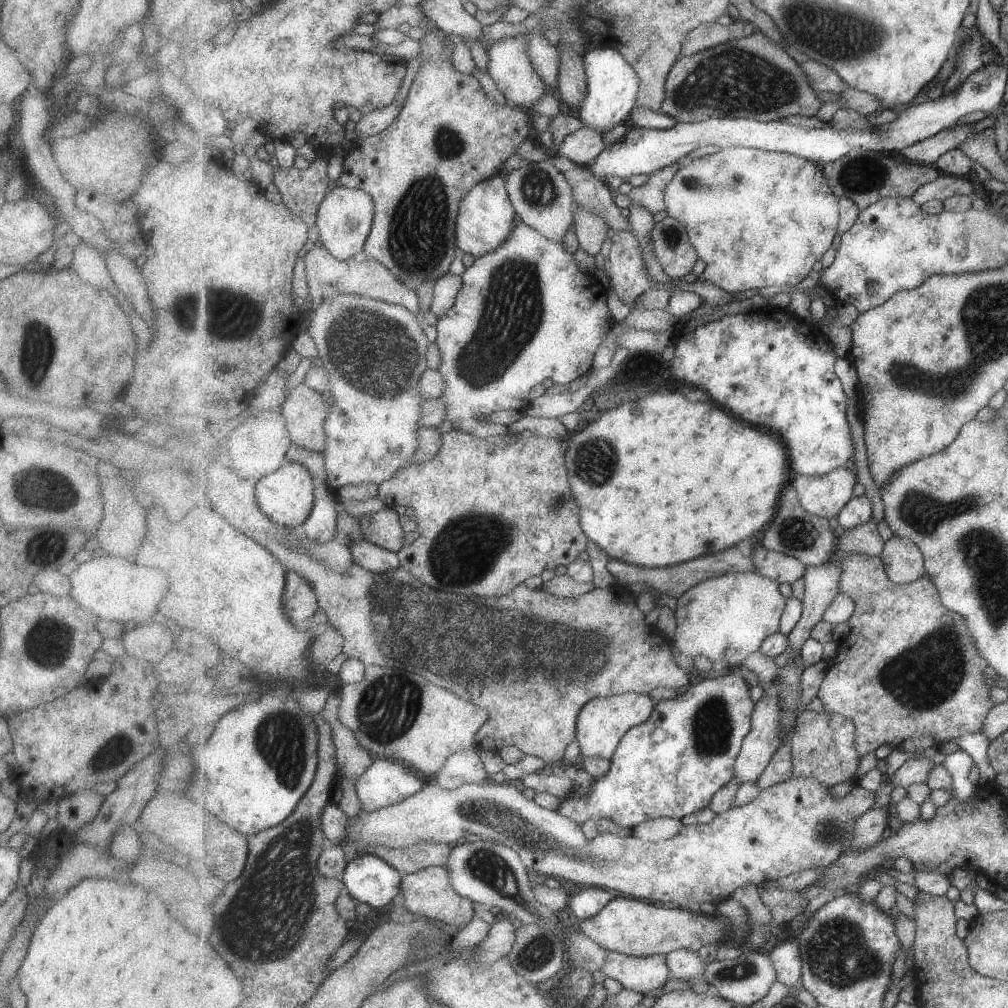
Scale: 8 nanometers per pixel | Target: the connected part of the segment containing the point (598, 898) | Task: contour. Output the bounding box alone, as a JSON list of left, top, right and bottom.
[570,887,619,922]

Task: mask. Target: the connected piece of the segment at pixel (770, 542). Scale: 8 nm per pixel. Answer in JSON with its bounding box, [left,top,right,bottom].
[761,482,838,568]

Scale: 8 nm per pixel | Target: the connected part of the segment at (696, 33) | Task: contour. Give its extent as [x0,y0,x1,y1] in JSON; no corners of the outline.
[680,23,734,57]

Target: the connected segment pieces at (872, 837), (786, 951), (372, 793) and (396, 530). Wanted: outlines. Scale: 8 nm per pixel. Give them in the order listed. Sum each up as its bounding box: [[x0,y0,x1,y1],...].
[[851,806,888,850],[770,937,803,986],[355,759,425,812],[360,507,407,554]]

